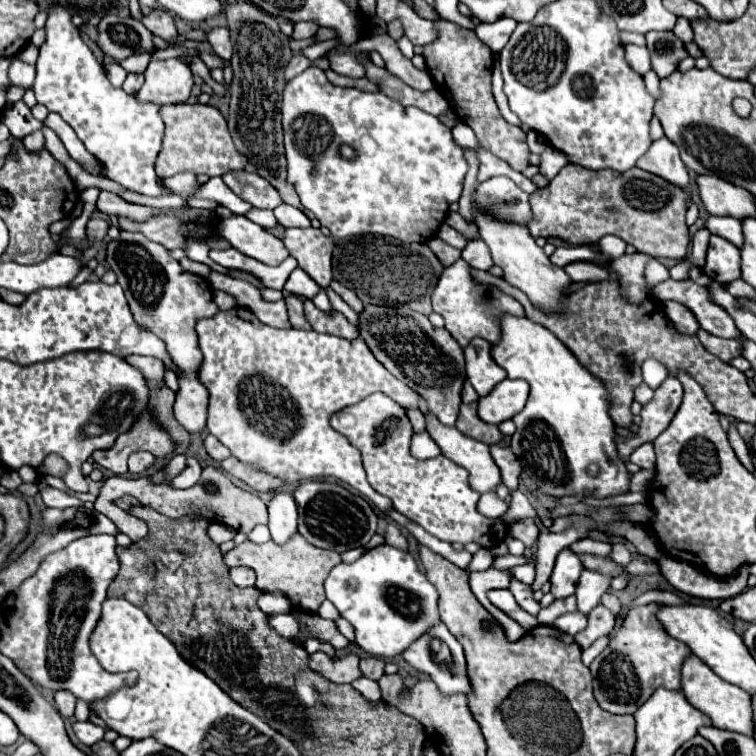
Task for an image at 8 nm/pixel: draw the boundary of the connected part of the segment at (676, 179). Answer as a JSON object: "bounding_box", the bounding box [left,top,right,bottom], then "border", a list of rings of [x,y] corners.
{"bounding_box":[636,137,688,189],"border":[[[668,137],[654,141],[646,155],[636,161],[636,167],[660,175],[662,179],[668,179],[670,183],[680,185],[684,189],[688,187],[688,169],[680,159],[678,147]]]}

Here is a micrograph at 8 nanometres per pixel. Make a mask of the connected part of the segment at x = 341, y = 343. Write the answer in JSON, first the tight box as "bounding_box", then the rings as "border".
{"bounding_box":[196,307,420,513],"border":[[[234,307],[230,311],[220,311],[214,317],[200,319],[196,323],[198,343],[204,353],[204,363],[200,367],[200,381],[210,393],[208,405],[208,431],[224,443],[230,453],[244,465],[262,469],[268,475],[282,479],[284,483],[304,483],[322,477],[334,477],[368,497],[382,513],[392,509],[392,501],[376,493],[368,481],[362,467],[360,451],[350,445],[350,441],[334,431],[328,423],[330,415],[362,401],[370,393],[382,391],[394,397],[404,409],[418,409],[420,393],[410,389],[406,383],[396,379],[384,369],[370,353],[366,343],[358,339],[344,339],[330,333],[316,333],[304,329],[278,329],[260,323],[248,309]]]}

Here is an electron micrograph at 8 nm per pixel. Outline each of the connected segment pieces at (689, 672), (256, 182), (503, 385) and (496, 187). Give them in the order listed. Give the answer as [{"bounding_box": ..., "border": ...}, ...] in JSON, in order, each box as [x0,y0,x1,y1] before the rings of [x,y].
[{"bounding_box":[682,655,754,737],"border":[[[690,655],[684,661],[682,667],[682,691],[688,697],[688,701],[692,701],[692,705],[696,709],[700,709],[702,713],[710,715],[712,725],[718,729],[726,729],[726,731],[734,731],[734,733],[742,733],[752,737],[752,727],[754,727],[754,719],[752,719],[752,695],[746,693],[744,689],[738,689],[738,685],[732,685],[728,681],[724,681],[722,677],[714,675],[712,669],[698,661],[698,657]]]},{"bounding_box":[222,171,282,209],"border":[[[230,171],[222,179],[238,197],[258,209],[276,209],[282,203],[282,197],[276,193],[276,189],[260,175],[248,171]]]},{"bounding_box":[478,379,530,425],"border":[[[504,379],[496,385],[494,391],[478,399],[478,417],[486,423],[500,425],[506,419],[512,419],[520,413],[528,401],[530,385],[522,379],[512,381]]]},{"bounding_box":[474,177,532,225],"border":[[[492,177],[478,183],[474,207],[482,213],[492,213],[498,221],[518,221],[520,225],[528,225],[532,217],[528,197],[530,195],[516,187],[508,177]]]}]

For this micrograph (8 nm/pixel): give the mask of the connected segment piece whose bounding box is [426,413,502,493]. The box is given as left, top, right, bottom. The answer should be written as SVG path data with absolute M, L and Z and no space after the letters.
M432 413L426 415L428 433L440 445L442 455L468 471L468 483L478 493L496 491L502 483L498 465L494 463L486 443L462 435L456 427L442 425Z

